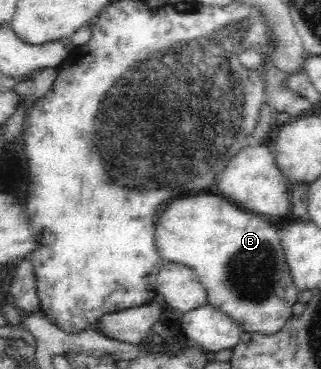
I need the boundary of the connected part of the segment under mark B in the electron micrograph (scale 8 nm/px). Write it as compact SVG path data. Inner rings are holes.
M197 195L197 197L187 197L187 199L175 199L173 203L169 203L169 207L162 207L153 227L155 227L155 246L157 246L157 252L159 252L164 262L182 263L193 269L199 281L202 283L202 286L205 288L208 303L215 309L229 315L229 318L239 324L243 331L249 332L250 334L273 335L287 323L289 317L292 317L293 311L291 309L293 304L298 301L300 291L299 288L295 286L295 282L293 282L289 264L287 264L287 260L285 260L285 250L283 250L283 246L281 246L279 229L269 223L266 217L247 212L221 195Z

